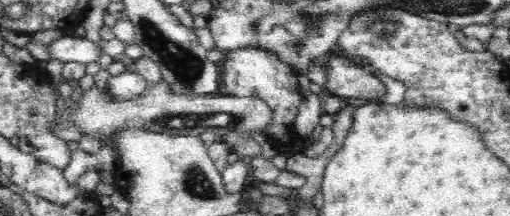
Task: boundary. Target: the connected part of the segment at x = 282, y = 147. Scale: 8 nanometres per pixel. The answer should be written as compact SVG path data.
M248 45L247 47L235 48L227 53L227 58L221 63L221 77L223 85L230 96L241 98L257 97L266 102L272 110L273 122L265 135L278 151L277 155L289 150L293 144L299 142L295 132L295 119L299 113L302 101L302 92L297 80L297 73L290 64L283 62L275 52L258 45Z

